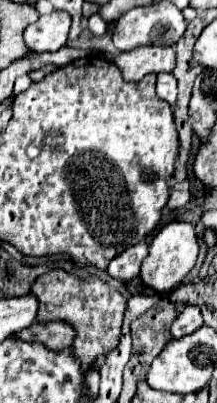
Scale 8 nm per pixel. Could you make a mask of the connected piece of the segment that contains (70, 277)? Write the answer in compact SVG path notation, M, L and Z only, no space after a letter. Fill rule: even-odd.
M53 269L35 279L35 283L31 285L31 293L39 299L39 323L65 321L71 323L71 327L75 329L77 335L73 339L73 355L75 359L79 359L83 373L95 367L95 361L99 357L105 357L119 345L127 299L99 277L91 275L87 279L79 279L77 275L67 273L65 269Z

